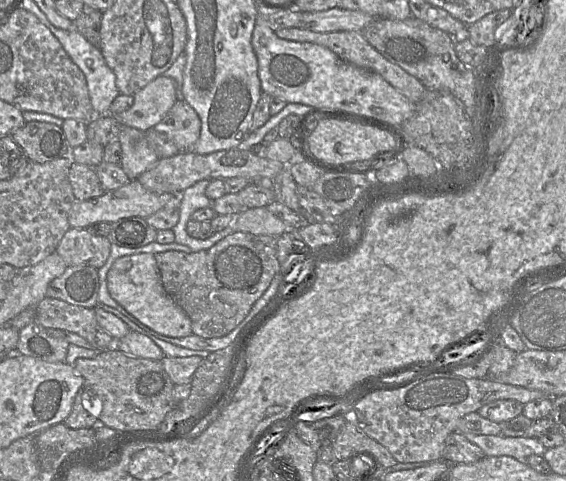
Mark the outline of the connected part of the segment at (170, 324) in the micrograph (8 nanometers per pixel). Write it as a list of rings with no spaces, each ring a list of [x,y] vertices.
[[[154,254],[126,255],[114,261],[107,273],[111,297],[145,326],[165,336],[180,338],[192,332],[186,312],[165,291]]]

